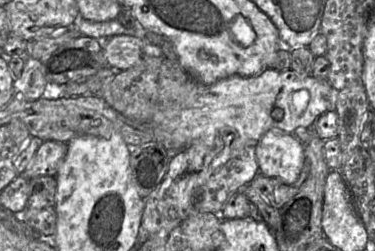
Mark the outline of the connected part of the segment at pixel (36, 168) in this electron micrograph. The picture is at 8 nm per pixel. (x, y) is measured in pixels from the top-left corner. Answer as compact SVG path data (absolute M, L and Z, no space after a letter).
M44 141L32 157L25 171L20 174L28 180L40 176L55 177L67 153L67 143Z

